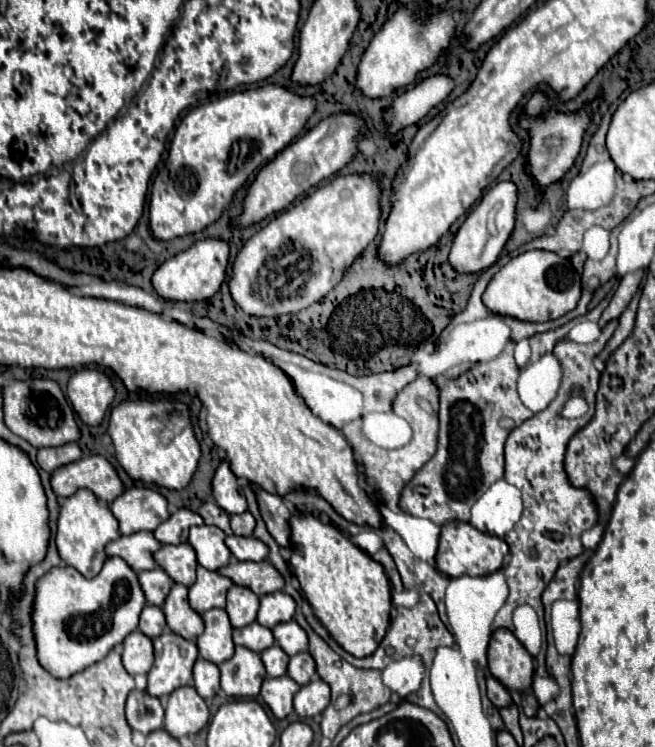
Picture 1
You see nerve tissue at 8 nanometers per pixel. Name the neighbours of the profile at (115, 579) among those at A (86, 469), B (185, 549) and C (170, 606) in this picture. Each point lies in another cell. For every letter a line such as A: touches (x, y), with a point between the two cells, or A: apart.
A: apart
B: apart
C: apart

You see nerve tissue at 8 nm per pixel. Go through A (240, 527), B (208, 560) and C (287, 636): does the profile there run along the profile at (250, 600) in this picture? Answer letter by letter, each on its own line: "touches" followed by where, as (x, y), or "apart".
A: apart
B: apart
C: apart

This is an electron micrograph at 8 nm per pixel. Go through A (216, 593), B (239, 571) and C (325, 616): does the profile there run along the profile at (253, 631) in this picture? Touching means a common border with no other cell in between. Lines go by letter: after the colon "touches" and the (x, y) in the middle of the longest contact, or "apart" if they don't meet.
A: apart
B: apart
C: apart

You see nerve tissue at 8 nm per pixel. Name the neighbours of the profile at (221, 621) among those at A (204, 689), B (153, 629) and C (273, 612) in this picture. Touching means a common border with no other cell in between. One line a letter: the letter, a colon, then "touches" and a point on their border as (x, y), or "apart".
A: touches (209, 661)
B: apart
C: apart

